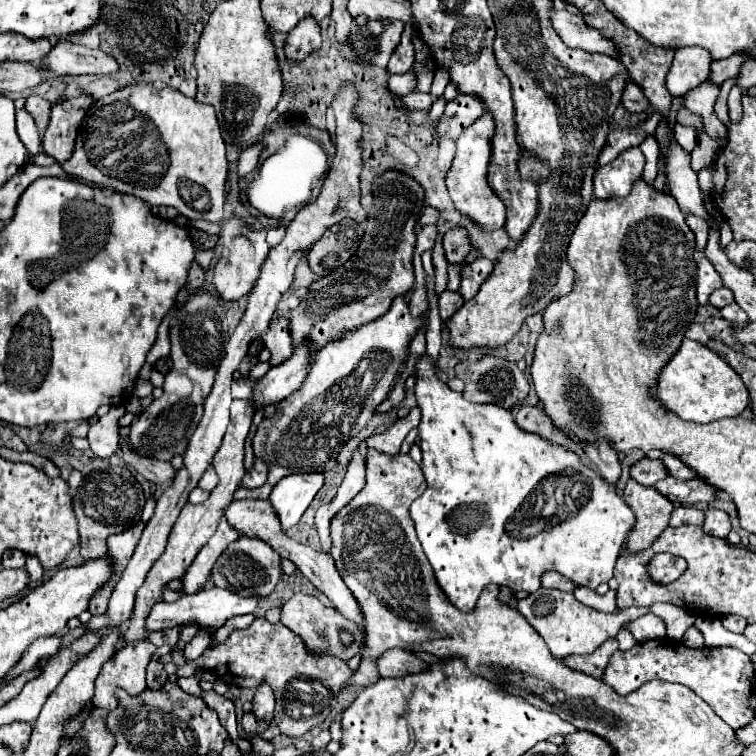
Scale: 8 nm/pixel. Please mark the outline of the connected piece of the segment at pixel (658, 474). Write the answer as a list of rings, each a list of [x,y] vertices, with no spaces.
[[[644,457],[644,459],[640,459],[638,463],[632,465],[630,477],[640,481],[642,485],[654,485],[660,479],[666,479],[668,471],[666,471],[666,465],[664,465],[662,459],[648,459],[648,457]]]

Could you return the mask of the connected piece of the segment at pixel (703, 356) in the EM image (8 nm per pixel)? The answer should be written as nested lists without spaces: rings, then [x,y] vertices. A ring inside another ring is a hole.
[[[684,339],[678,353],[660,373],[656,399],[660,399],[668,411],[676,413],[680,419],[694,423],[712,423],[722,417],[738,417],[750,405],[750,393],[740,375],[720,355],[692,339]]]

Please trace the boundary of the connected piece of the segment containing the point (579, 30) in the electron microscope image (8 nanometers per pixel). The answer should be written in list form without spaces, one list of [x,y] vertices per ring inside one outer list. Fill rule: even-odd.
[[[554,11],[552,27],[560,35],[560,39],[572,49],[582,49],[588,53],[604,53],[618,59],[614,43],[608,43],[608,39],[604,39],[596,29],[588,27],[582,17],[576,17],[568,11]]]

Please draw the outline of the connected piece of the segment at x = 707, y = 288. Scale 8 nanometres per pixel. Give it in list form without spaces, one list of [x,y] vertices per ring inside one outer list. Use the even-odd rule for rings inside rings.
[[[706,257],[698,259],[698,285],[696,285],[698,303],[706,305],[710,293],[720,289],[720,287],[724,287],[724,283],[722,283],[720,273],[714,269],[714,265]]]

